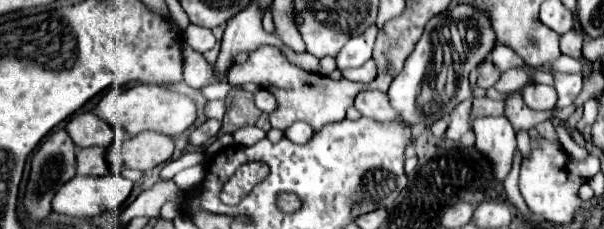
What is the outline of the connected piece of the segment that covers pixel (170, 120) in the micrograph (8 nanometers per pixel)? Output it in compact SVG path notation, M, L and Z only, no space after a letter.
M137 84L127 92L113 88L99 100L93 112L109 126L123 128L129 136L137 136L139 132L159 132L165 136L177 136L195 122L195 104L187 96L157 84Z

